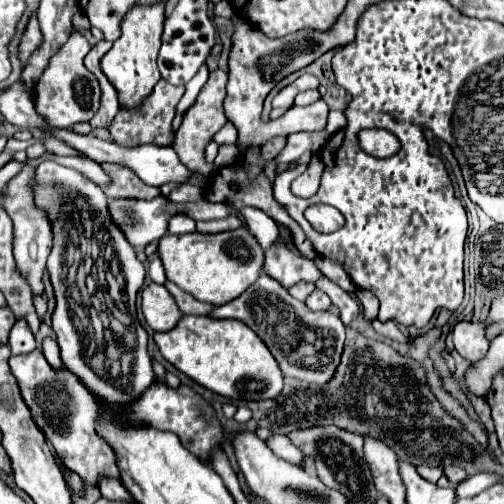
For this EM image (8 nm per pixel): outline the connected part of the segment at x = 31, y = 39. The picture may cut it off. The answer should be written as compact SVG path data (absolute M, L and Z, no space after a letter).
M33 12L33 16L29 18L29 24L25 28L25 34L19 40L19 60L23 66L27 66L31 54L39 48L39 44L43 42L41 30L39 30L39 22L37 22L37 12Z

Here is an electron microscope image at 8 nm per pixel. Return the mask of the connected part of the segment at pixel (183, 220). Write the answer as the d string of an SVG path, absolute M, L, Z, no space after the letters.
M175 214L169 220L169 234L187 234L195 232L195 220L189 218L187 214Z

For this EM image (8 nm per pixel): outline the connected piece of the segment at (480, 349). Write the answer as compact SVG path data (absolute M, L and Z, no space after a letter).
M457 324L453 328L455 350L469 362L475 362L487 354L489 340L485 338L483 324Z

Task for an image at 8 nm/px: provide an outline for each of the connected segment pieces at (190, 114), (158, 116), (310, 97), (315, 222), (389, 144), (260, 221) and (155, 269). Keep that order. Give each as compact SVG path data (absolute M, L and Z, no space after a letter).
M213 70L209 74L209 80L205 82L203 90L199 92L195 104L185 112L183 116L183 124L179 128L179 132L175 134L175 142L173 142L173 148L179 156L179 160L193 172L199 172L199 174L213 174L215 170L215 164L207 164L205 162L205 146L211 142L213 134L219 132L219 128L223 128L223 124L227 122L225 114L223 114L223 98L225 98L225 84L227 84L227 72L223 70Z
M159 80L155 84L155 90L151 92L151 96L143 102L143 108L137 110L119 110L119 114L115 116L109 132L115 138L115 142L119 146L139 146L139 144L171 144L173 136L171 136L171 120L175 116L175 106L181 100L185 92L185 86L173 86L167 84L167 80Z
M305 90L305 92L299 92L297 98L295 98L295 104L297 106L309 106L313 102L317 102L321 98L319 90Z
M309 206L305 218L317 232L335 232L345 224L345 218L333 206Z
M361 130L359 146L363 148L363 152L373 154L377 158L389 158L399 152L397 138L387 130Z
M245 207L240 210L244 216L246 226L255 236L257 242L269 250L275 246L277 238L279 238L279 228L269 216L257 208Z
M155 258L155 260L151 262L149 276L151 276L151 280L153 280L153 282L159 282L159 284L163 284L163 282L167 280L167 278L165 278L165 268L163 268L163 264L161 264L161 260L159 260L159 258Z

